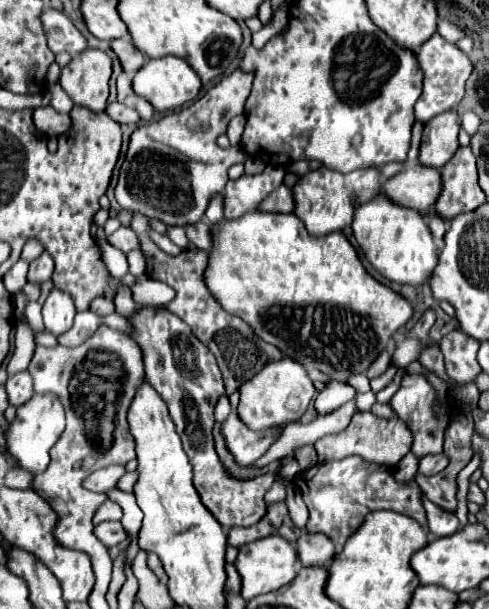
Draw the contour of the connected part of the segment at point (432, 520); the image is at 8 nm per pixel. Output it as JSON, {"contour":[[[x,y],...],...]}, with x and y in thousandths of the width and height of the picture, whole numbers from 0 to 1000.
{"contour":[[[865,816],[869,826],[869,839],[873,839],[873,856],[877,856],[877,872],[890,882],[914,882],[926,878],[939,865],[939,856],[930,849],[930,842],[914,842],[910,836],[898,836],[894,829],[885,829],[881,823],[873,823]]]}

